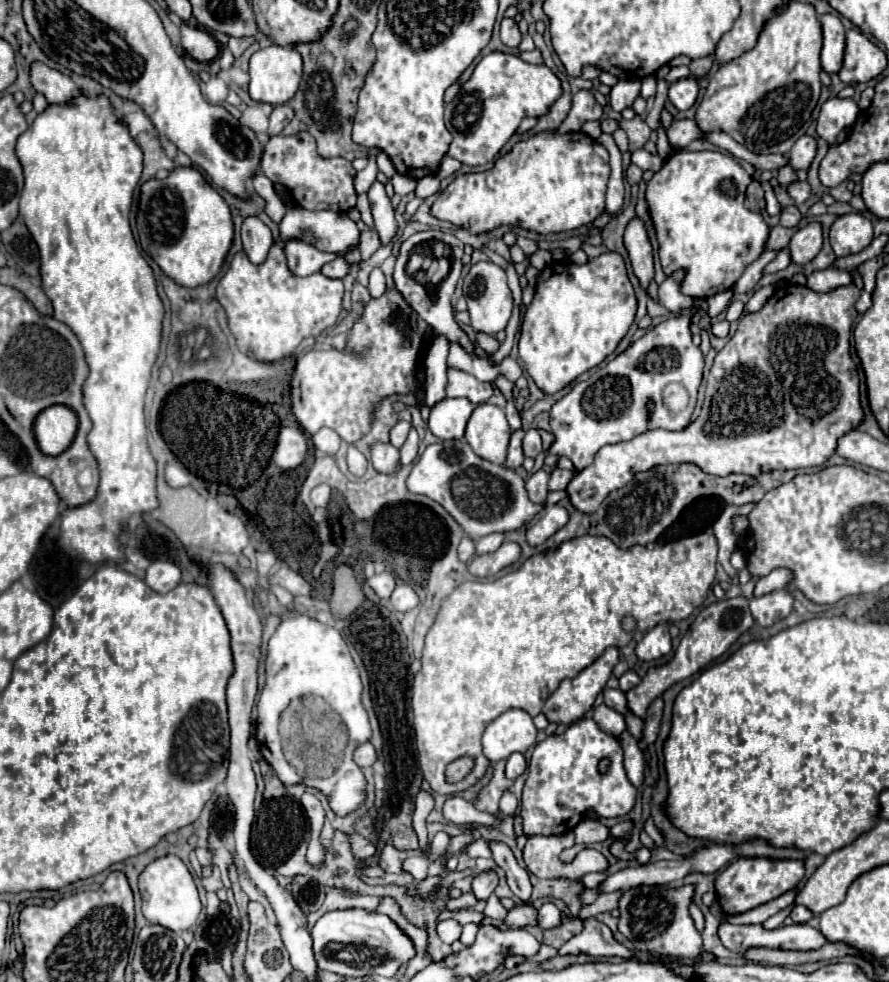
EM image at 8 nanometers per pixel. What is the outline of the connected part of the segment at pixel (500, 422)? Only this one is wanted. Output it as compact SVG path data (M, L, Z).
M478 404L466 426L466 442L476 456L494 464L504 464L510 440L510 426L502 408L494 404Z

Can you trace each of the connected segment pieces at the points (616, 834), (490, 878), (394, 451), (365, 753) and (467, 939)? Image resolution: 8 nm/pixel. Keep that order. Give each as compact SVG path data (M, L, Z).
M626 820L626 822L620 822L620 824L616 824L616 826L612 826L610 828L610 838L630 838L630 832L632 832L632 822L630 820Z
M480 872L472 880L472 892L474 892L476 900L488 900L490 894L494 892L496 884L498 884L498 876L494 872Z
M374 444L372 448L372 466L380 474L400 472L400 450L392 444Z
M370 742L358 746L356 752L354 752L354 760L358 762L358 766L372 766L376 762L376 758L378 758L376 750L374 750L374 746Z
M464 924L464 926L462 926L460 942L462 942L464 946L470 946L470 944L476 940L476 934L478 934L478 924Z

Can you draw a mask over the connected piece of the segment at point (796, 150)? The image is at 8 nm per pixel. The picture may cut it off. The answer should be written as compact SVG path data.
M806 134L790 150L790 164L794 170L808 170L814 156L816 156L816 138Z

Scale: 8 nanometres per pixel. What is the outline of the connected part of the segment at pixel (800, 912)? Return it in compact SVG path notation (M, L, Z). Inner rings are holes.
M796 904L796 906L792 908L792 914L790 914L790 918L792 918L796 924L804 924L804 922L808 922L812 916L814 916L812 910L806 908L806 906L802 906L802 904Z

